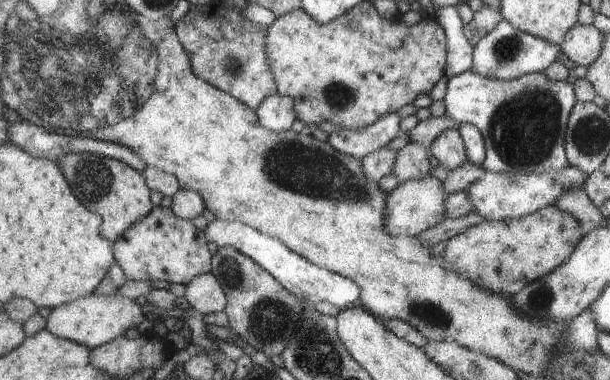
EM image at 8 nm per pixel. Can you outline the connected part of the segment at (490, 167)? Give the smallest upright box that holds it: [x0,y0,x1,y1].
[443,70,577,174]

